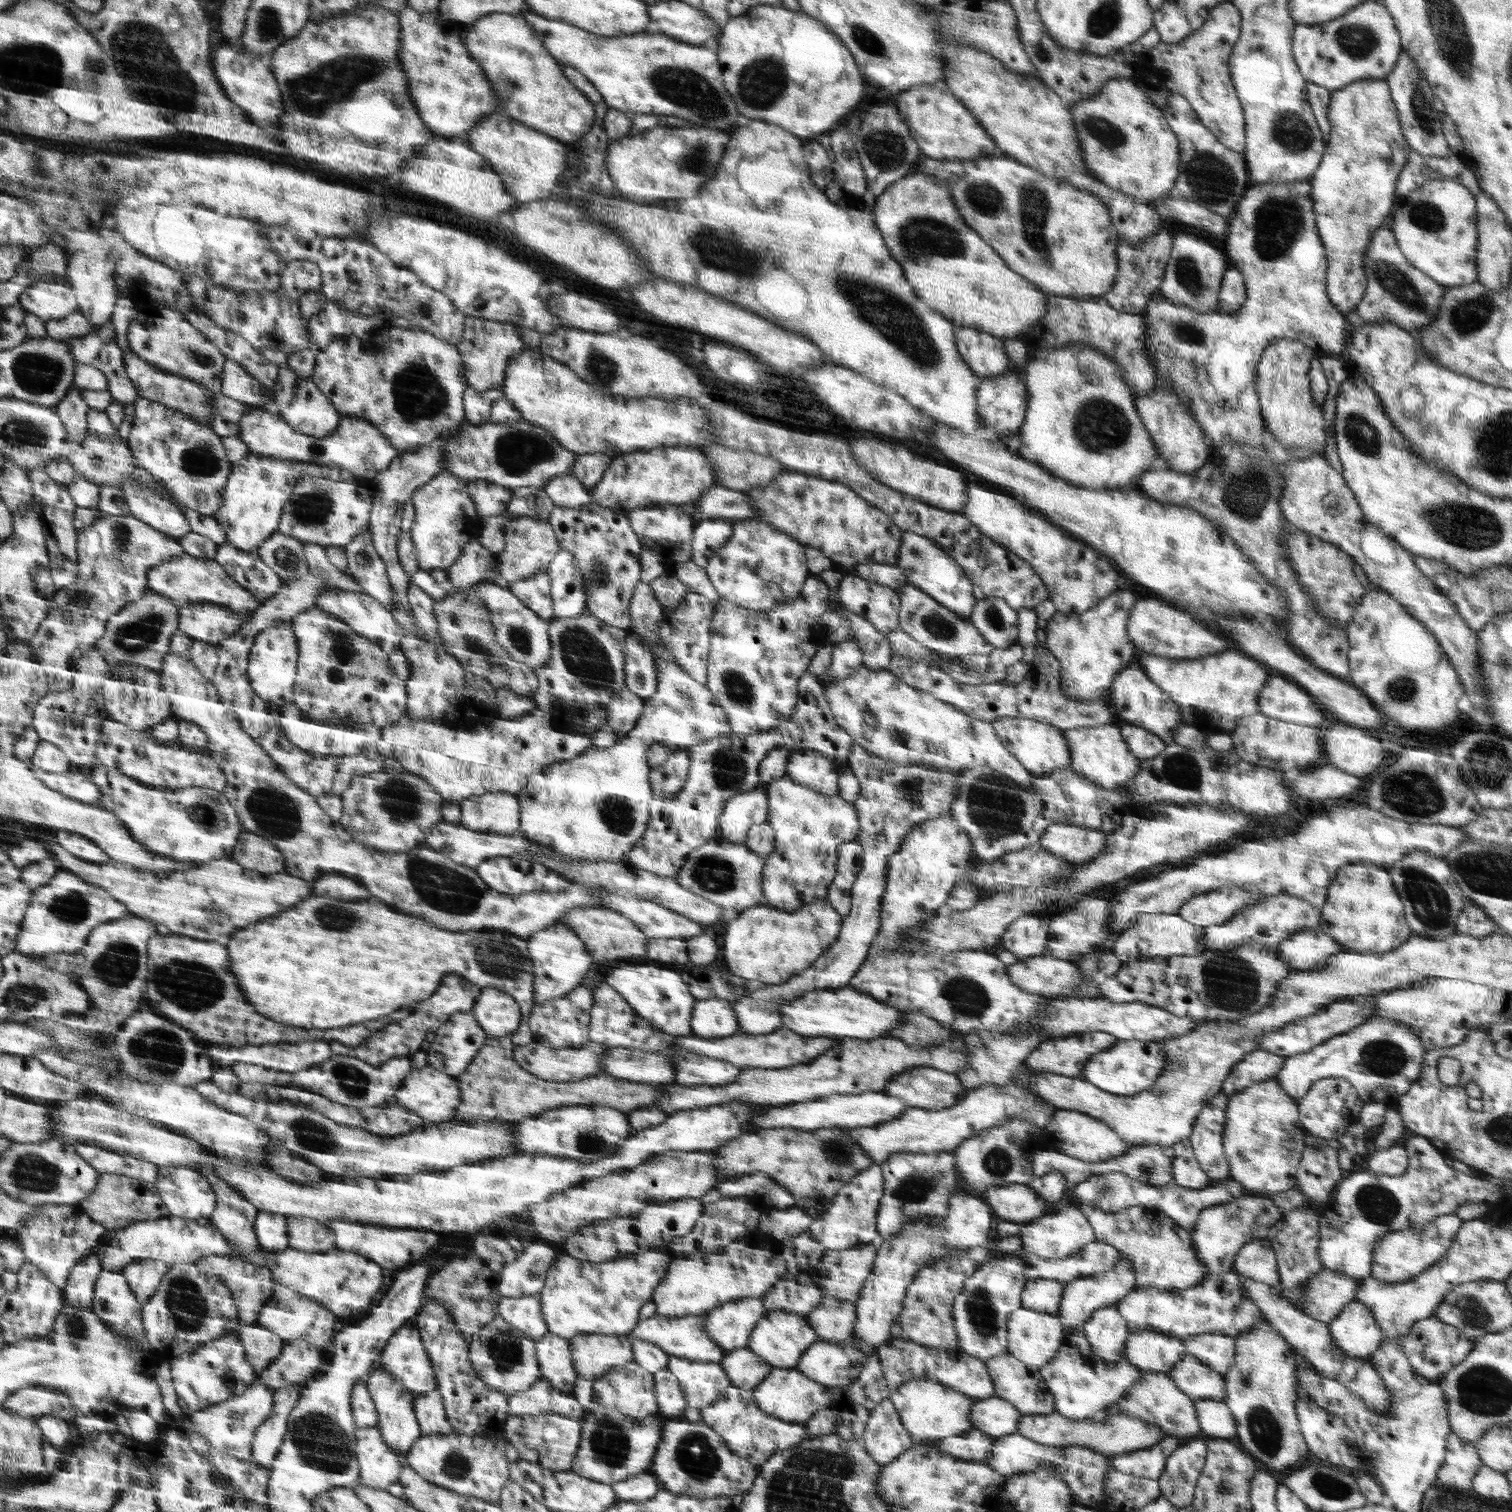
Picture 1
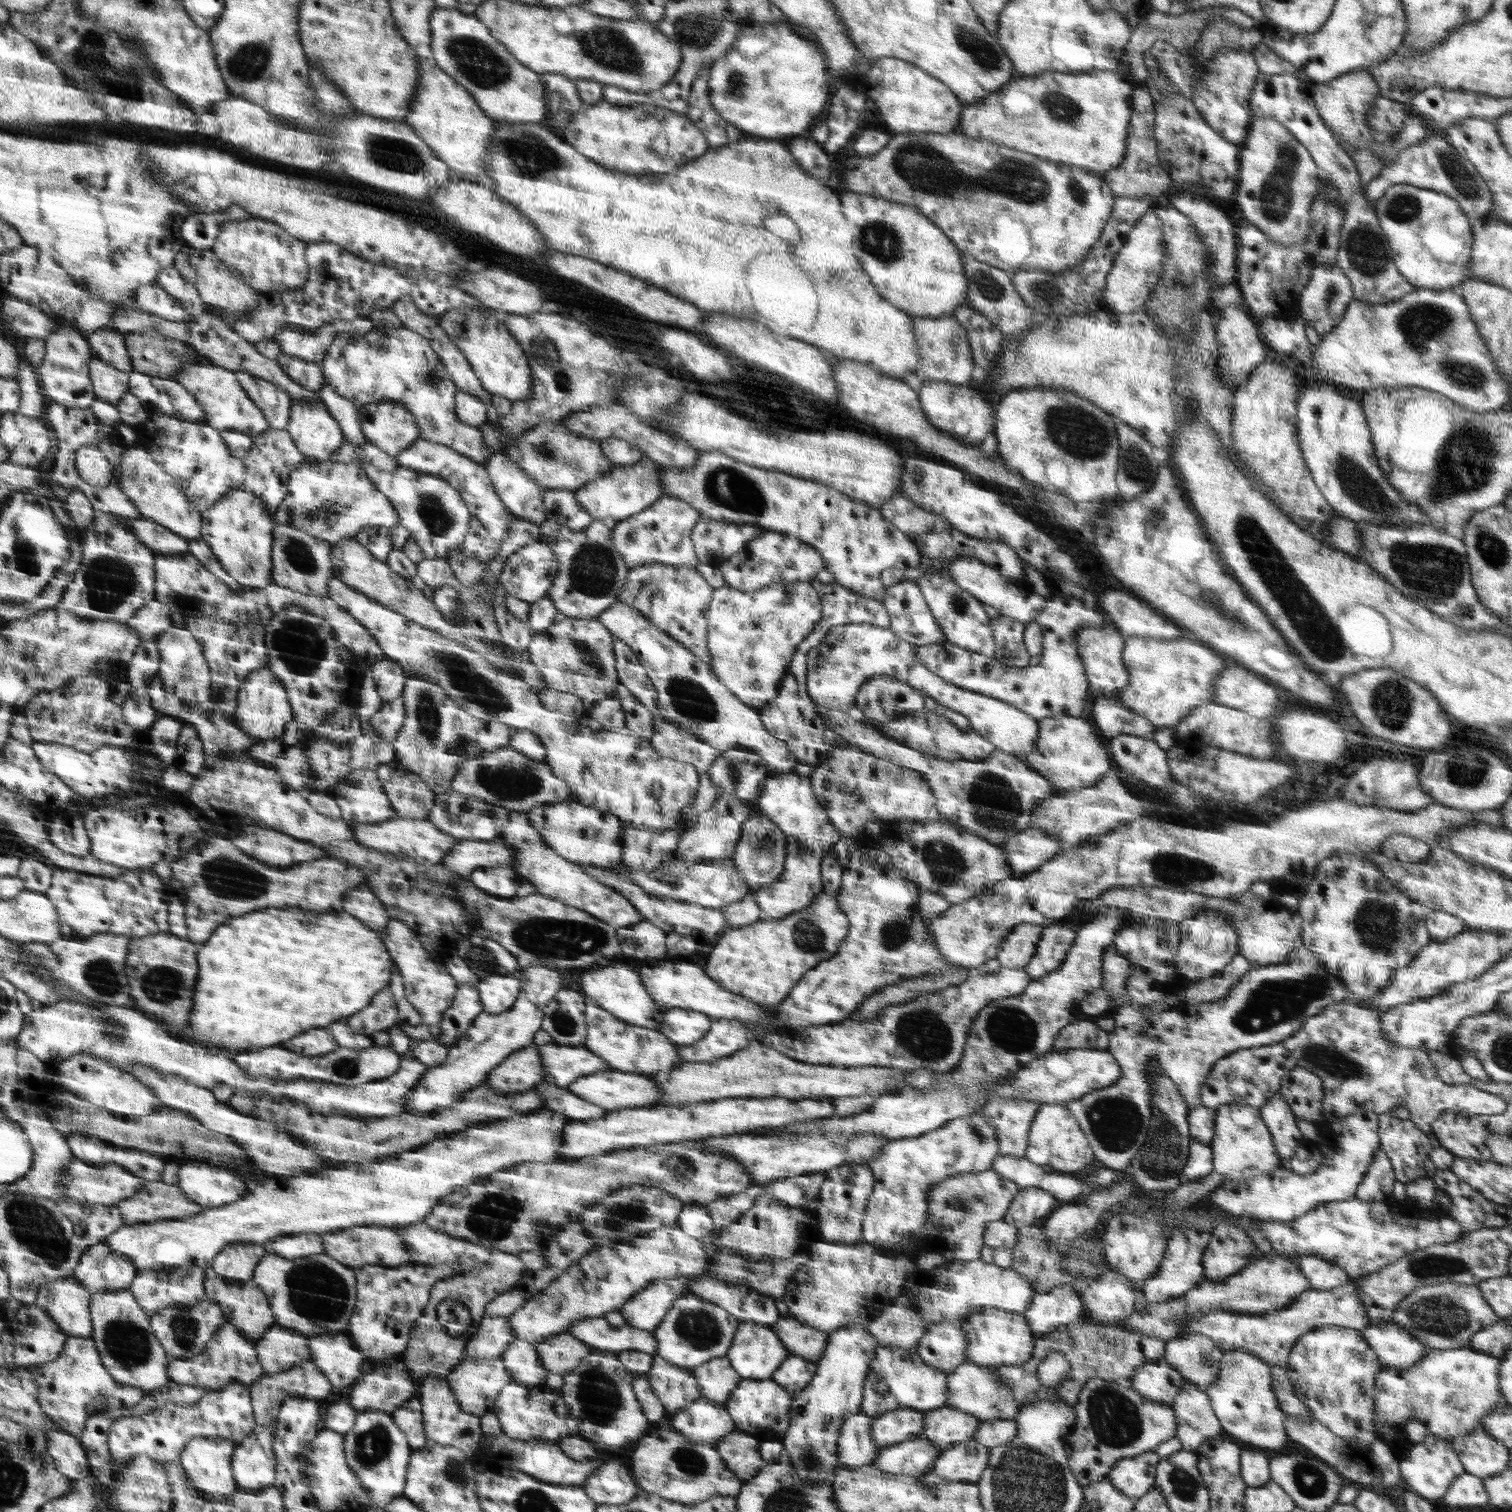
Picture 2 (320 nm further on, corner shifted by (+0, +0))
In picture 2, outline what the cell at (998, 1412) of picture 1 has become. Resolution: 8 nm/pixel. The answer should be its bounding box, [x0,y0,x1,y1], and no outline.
[918,1406,983,1451]

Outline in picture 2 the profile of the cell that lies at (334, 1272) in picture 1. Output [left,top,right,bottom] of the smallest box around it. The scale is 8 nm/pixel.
[252,1253,358,1337]

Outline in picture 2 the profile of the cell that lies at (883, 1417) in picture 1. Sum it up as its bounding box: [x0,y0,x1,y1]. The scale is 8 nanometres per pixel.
[838,1412,880,1467]

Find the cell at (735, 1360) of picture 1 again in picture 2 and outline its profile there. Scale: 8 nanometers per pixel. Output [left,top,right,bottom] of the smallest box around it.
[692,1356,743,1403]

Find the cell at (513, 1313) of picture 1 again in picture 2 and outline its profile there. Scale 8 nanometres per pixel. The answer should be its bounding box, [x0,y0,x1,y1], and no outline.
[463,1316,516,1360]

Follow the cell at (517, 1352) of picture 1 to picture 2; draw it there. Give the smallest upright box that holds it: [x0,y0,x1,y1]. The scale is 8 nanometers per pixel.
[445,1357,512,1416]

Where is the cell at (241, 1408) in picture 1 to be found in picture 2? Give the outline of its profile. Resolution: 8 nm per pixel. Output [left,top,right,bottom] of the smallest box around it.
[179,1438,236,1502]

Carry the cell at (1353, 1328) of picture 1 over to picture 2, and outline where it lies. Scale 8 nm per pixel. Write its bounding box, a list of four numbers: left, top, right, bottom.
[1286,1325,1384,1447]

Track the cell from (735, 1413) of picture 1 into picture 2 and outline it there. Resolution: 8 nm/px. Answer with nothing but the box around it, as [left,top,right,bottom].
[669,1398,736,1443]

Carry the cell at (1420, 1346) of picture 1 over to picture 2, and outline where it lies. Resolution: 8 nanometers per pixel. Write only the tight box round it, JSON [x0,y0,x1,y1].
[1361,1322,1432,1368]

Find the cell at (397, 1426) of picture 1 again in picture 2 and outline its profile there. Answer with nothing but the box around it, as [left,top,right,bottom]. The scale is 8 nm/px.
[343,1409,414,1508]

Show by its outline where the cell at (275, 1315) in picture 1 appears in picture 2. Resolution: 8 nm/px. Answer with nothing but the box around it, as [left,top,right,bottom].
[306,1333,373,1388]

